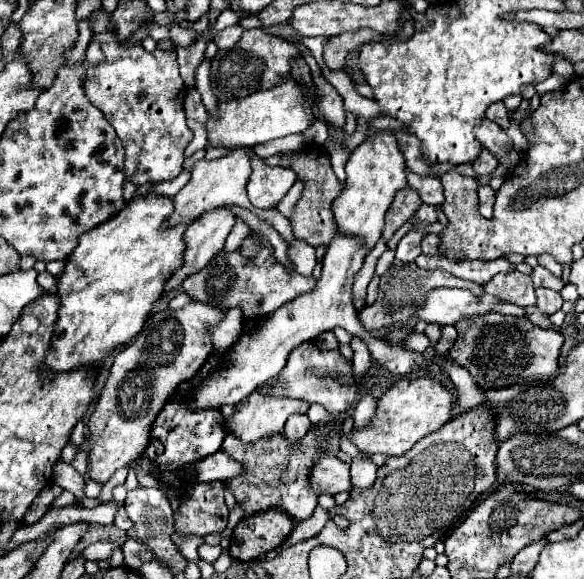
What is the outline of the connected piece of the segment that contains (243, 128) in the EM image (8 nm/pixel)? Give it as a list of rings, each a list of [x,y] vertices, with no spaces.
[[[288,76],[284,84],[258,90],[246,98],[234,98],[228,102],[218,102],[216,116],[208,116],[206,132],[208,132],[208,144],[212,146],[256,146],[266,140],[282,138],[288,134],[302,134],[314,120],[312,106],[302,104],[302,88]]]

